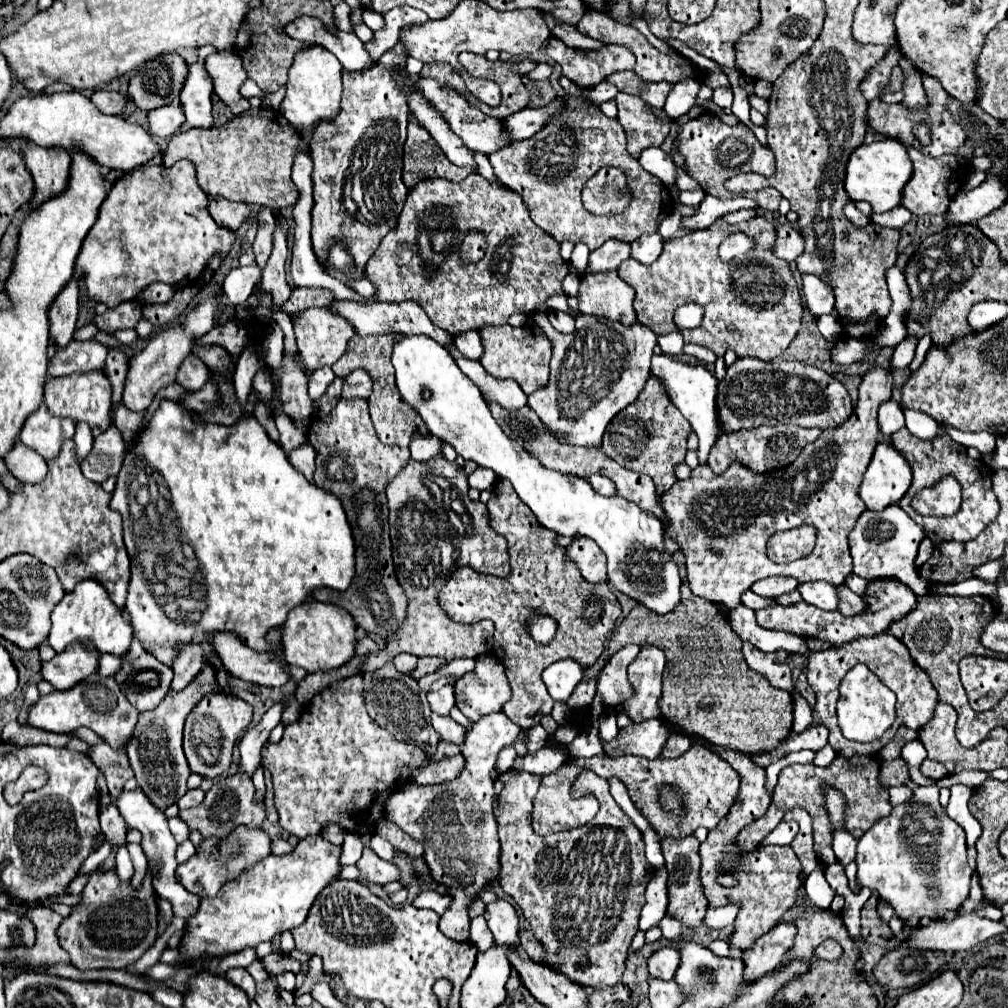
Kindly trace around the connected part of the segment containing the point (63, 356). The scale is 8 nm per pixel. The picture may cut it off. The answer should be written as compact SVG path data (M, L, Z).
M73 340L67 348L57 348L53 360L49 360L49 376L69 376L73 372L101 370L105 364L107 348L97 340L79 342Z

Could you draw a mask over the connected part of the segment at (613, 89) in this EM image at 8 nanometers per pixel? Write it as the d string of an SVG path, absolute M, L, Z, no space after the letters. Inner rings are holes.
M603 82L603 84L597 84L595 88L591 88L591 92L587 92L587 96L591 96L591 100L595 100L595 104L601 104L603 100L615 98L617 92L619 92L619 88L615 84Z

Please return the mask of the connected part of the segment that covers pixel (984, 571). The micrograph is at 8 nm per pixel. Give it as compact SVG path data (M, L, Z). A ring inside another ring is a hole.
M991 560L991 562L987 562L987 564L977 566L977 568L973 570L973 576L979 578L979 580L983 580L983 582L993 582L993 580L999 576L1001 568L1003 568L1003 566L1001 566L1001 560Z

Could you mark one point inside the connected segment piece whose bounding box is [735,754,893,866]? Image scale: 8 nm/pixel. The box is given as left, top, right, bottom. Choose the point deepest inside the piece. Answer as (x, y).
(866, 800)

